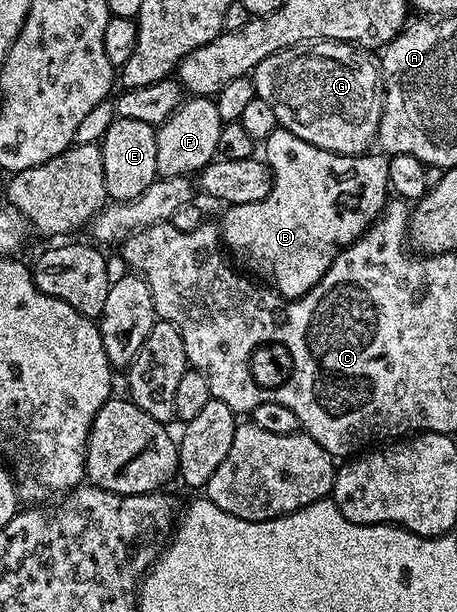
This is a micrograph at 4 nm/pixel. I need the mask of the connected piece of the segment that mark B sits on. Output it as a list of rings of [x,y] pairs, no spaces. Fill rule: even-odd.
[[[276,127],[275,132],[267,136],[265,147],[265,162],[275,177],[273,190],[269,190],[269,194],[261,202],[232,204],[224,211],[227,213],[223,216],[223,224],[221,223],[221,244],[240,269],[246,270],[290,302],[313,290],[313,286],[321,282],[339,253],[354,240],[360,240],[363,233],[382,216],[389,203],[388,157],[383,154],[337,154],[313,146],[297,138],[297,134],[293,134],[288,128],[280,127]]]

